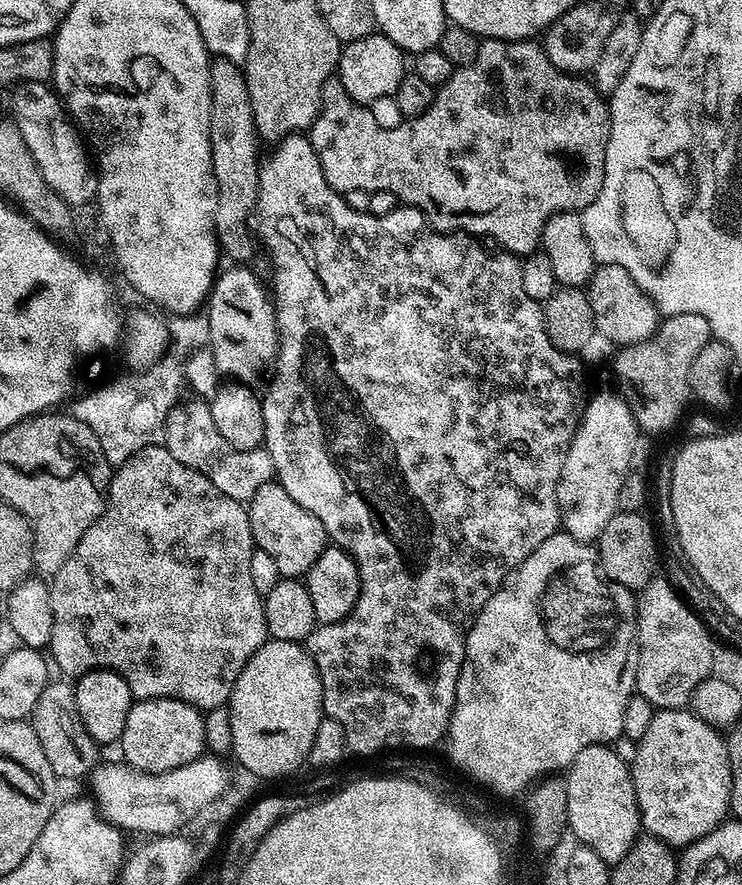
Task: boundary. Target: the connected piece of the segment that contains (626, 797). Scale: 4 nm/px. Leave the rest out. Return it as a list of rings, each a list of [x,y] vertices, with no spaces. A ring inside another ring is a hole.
[[[591,744],[574,758],[566,770],[566,798],[568,799],[568,828],[598,858],[614,865],[626,858],[626,850],[641,835],[640,811],[634,794],[632,769],[629,761],[618,758],[615,747]]]

